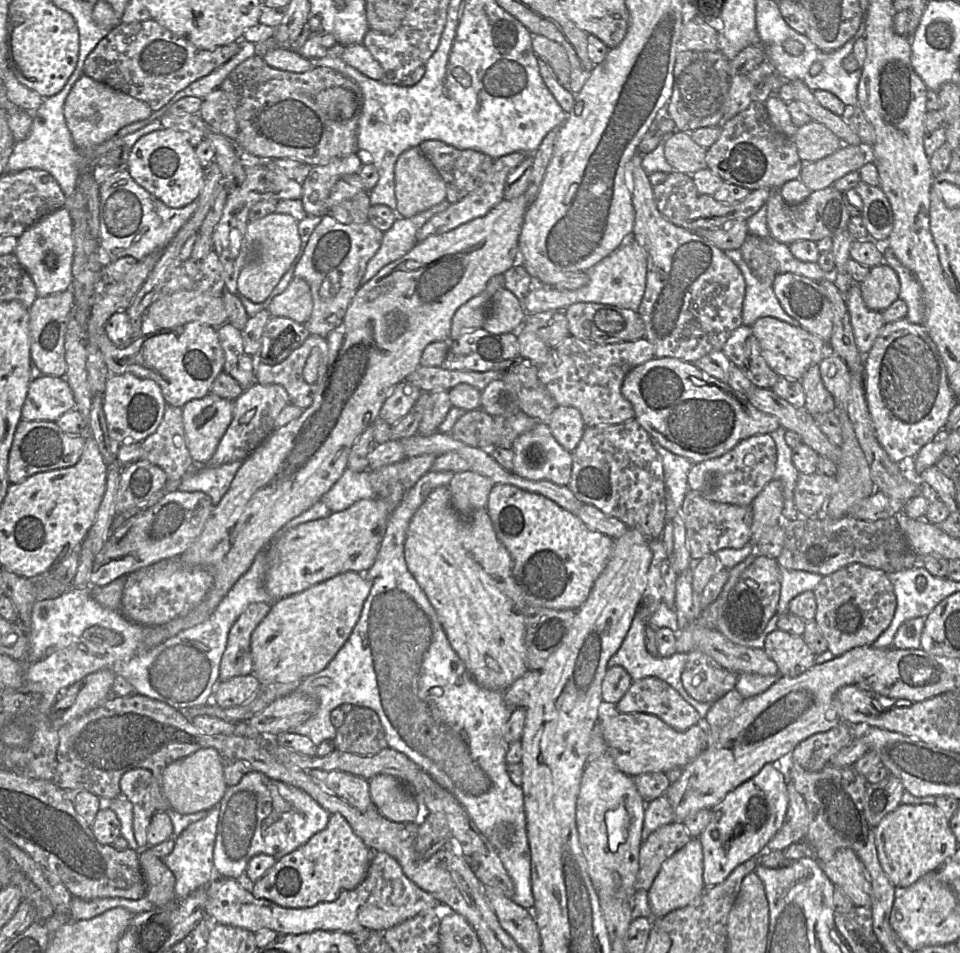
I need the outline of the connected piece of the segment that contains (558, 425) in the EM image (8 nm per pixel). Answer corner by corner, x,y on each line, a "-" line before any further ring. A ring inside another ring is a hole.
558,406
546,423
555,440
572,452
580,442
585,425
580,412
570,406

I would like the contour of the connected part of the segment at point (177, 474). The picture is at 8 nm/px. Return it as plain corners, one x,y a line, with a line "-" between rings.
167,405
157,429
140,445
142,459
161,468
168,481
180,482
194,469
195,463
186,447
180,407

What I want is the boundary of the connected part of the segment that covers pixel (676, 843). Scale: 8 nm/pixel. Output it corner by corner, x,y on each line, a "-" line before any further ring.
676,821
652,832
640,847
635,889
648,891
663,862
690,840
684,825

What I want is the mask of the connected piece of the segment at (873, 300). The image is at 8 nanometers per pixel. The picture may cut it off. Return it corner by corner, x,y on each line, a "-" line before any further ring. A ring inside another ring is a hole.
885,264
871,267
869,275
860,282
860,288
866,306
874,311
885,310
899,299
898,275

